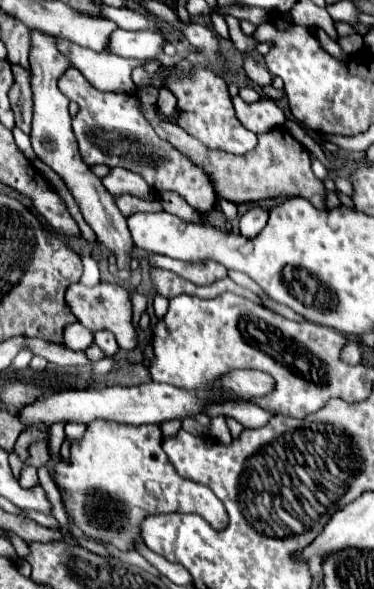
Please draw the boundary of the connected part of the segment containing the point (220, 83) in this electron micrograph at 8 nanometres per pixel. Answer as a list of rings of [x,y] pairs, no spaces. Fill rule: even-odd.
[[[196,67],[196,73],[192,79],[178,81],[176,77],[170,77],[166,81],[166,87],[176,95],[178,99],[176,107],[180,107],[182,111],[182,119],[178,121],[178,125],[184,127],[186,133],[202,141],[208,149],[220,149],[220,151],[244,155],[256,147],[256,133],[248,131],[238,121],[226,89],[226,81],[218,77],[214,71],[210,71],[208,67]]]

